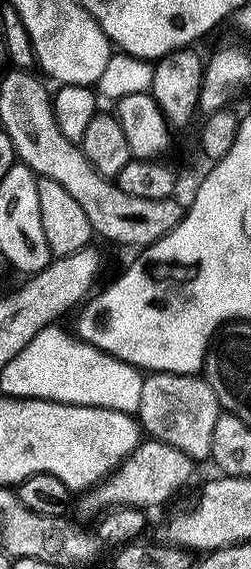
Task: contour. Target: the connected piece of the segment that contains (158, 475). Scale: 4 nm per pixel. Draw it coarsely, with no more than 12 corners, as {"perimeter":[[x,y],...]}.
{"perimeter":[[156,440],[92,491],[97,506],[150,508],[193,478],[193,459]]}

